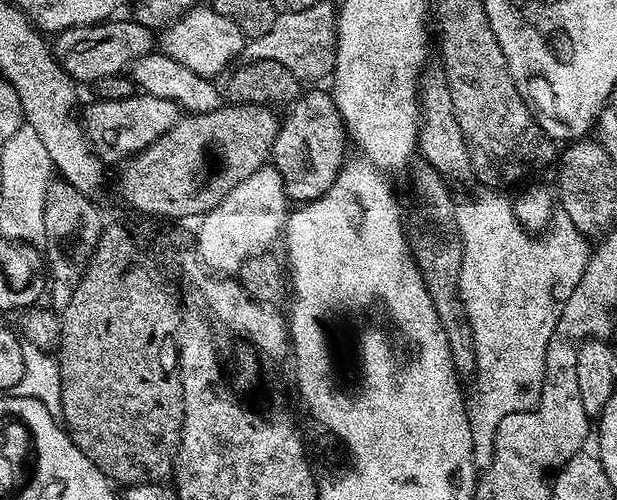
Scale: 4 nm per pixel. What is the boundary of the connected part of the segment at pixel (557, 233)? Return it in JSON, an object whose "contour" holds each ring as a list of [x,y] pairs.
{"contour":[[[481,193],[485,194],[479,195],[474,202],[456,203],[453,225],[457,235],[461,237],[463,251],[457,277],[457,292],[464,316],[471,324],[477,361],[477,391],[473,398],[471,394],[471,401],[467,406],[473,441],[473,462],[479,468],[484,468],[493,459],[495,432],[503,416],[534,409],[541,401],[547,344],[551,340],[551,332],[555,332],[555,324],[559,324],[559,316],[567,300],[571,300],[571,292],[575,292],[575,284],[579,284],[587,268],[591,242],[578,232],[575,224],[571,224],[571,216],[563,212],[552,215],[551,221],[540,235],[541,242],[535,242],[531,240],[532,235],[517,221],[514,203],[501,195],[504,193]]]}

